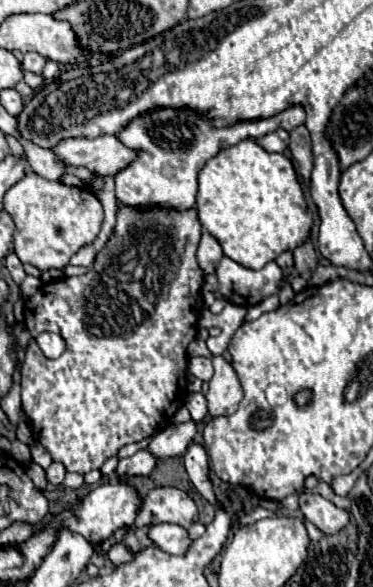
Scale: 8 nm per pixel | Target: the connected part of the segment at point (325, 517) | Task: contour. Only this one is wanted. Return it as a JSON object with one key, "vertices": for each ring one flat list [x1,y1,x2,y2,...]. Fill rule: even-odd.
{"vertices":[[303,492,299,498,299,506,305,518,313,522,323,534,337,534,341,528,349,524,349,512,343,508,337,508,321,494]]}

